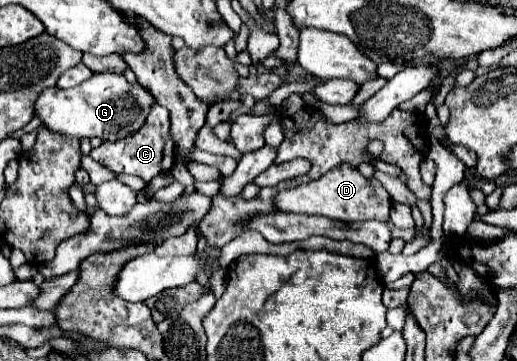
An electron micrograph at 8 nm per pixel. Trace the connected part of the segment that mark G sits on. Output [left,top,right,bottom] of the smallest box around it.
[34,74,156,142]

